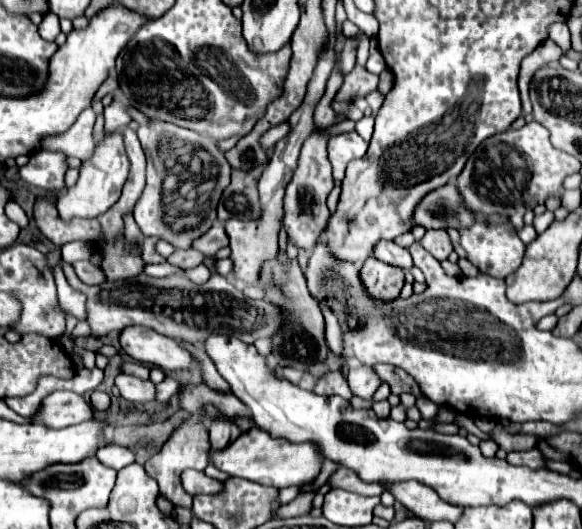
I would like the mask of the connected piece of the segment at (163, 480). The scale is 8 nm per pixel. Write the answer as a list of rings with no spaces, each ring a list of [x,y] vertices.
[[[183,422],[179,428],[173,430],[173,434],[169,436],[169,440],[163,444],[163,448],[159,450],[159,454],[155,454],[153,458],[149,458],[145,462],[145,472],[155,478],[155,482],[159,484],[159,490],[165,498],[169,498],[175,507],[192,508],[193,497],[189,496],[181,482],[179,482],[179,474],[185,468],[205,468],[209,464],[209,434],[207,434],[207,426],[203,422]]]

